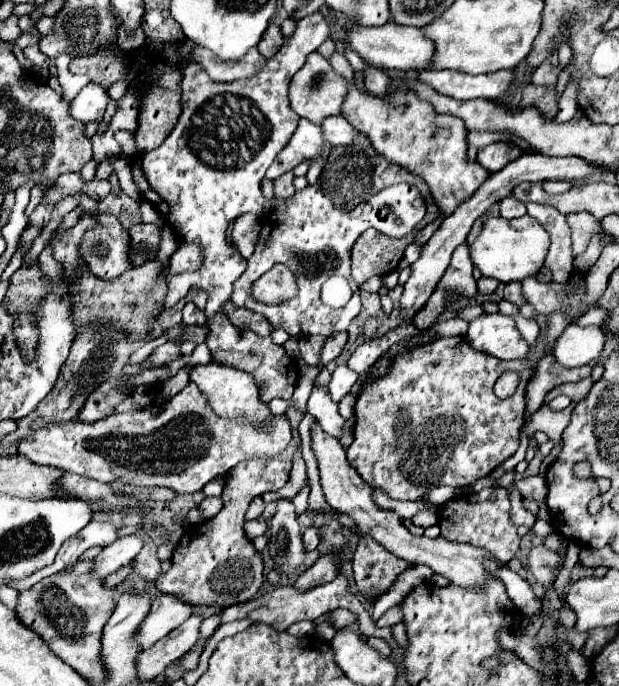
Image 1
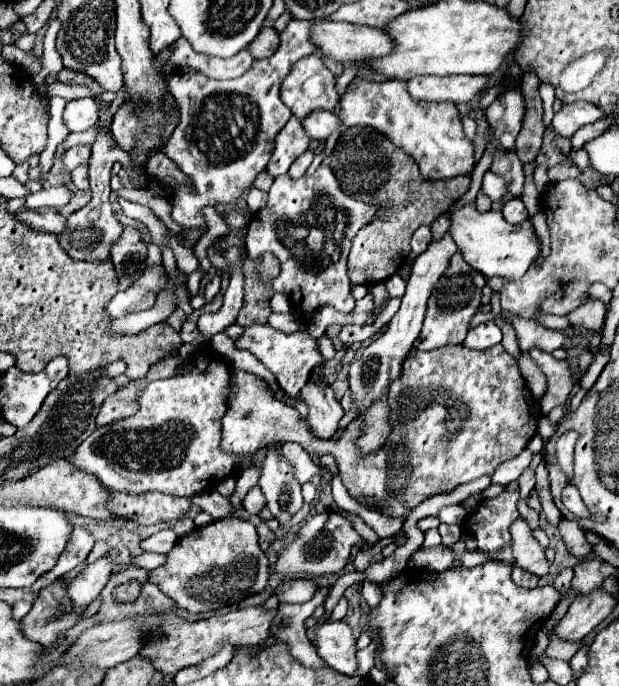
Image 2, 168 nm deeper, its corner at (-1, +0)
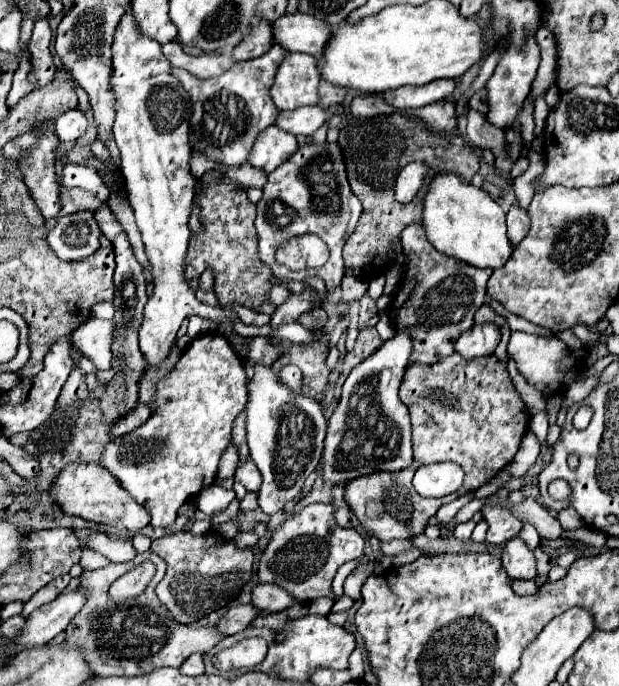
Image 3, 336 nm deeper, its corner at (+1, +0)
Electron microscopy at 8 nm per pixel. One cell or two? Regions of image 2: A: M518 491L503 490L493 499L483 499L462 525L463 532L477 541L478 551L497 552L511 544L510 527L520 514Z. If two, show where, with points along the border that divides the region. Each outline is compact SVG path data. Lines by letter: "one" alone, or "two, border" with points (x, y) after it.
A: one

